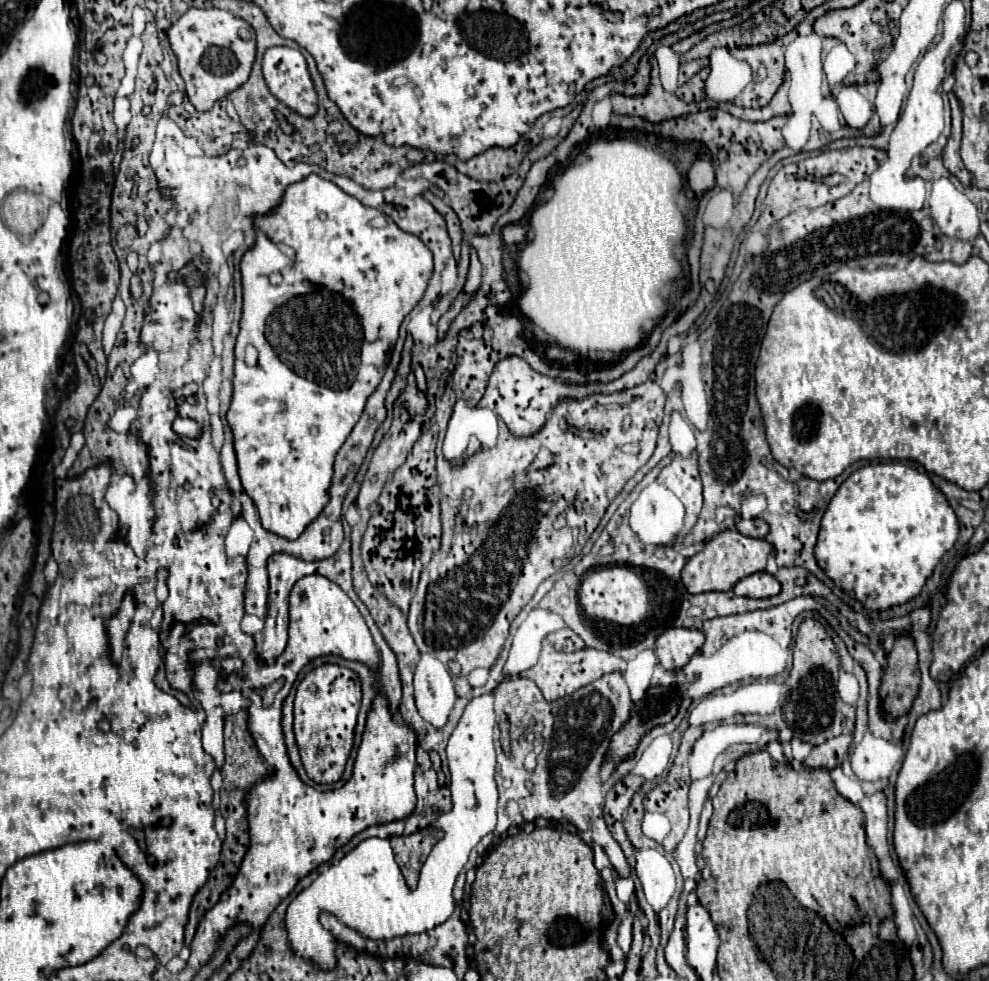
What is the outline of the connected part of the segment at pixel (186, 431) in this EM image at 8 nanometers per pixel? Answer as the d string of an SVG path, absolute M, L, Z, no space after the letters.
M178 417L172 427L178 435L196 435L196 421L194 419L180 419Z

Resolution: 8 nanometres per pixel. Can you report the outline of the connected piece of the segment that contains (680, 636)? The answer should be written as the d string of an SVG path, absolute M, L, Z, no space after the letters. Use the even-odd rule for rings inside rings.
M668 629L656 639L656 655L668 671L682 669L690 657L704 645L704 633L698 629Z

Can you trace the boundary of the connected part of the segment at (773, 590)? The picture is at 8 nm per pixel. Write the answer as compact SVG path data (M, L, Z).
M760 571L754 575L748 575L744 579L740 579L734 585L734 593L742 595L742 597L754 597L754 599L762 599L762 597L772 597L780 593L780 583L774 575Z

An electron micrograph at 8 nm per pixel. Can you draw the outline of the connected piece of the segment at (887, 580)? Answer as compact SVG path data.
M900 461L874 463L854 471L828 503L816 543L816 561L842 591L862 601L866 609L880 611L916 597L956 537L958 519L928 475Z

